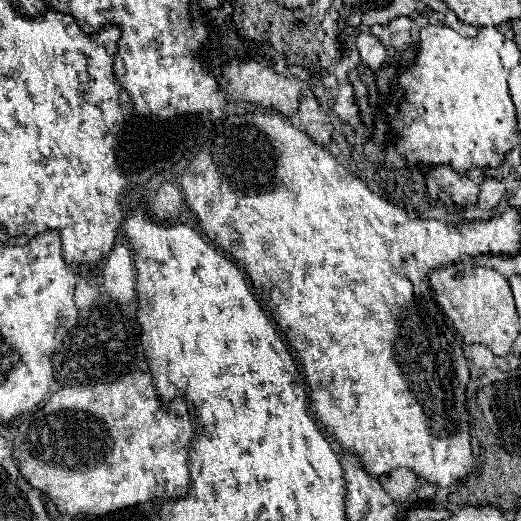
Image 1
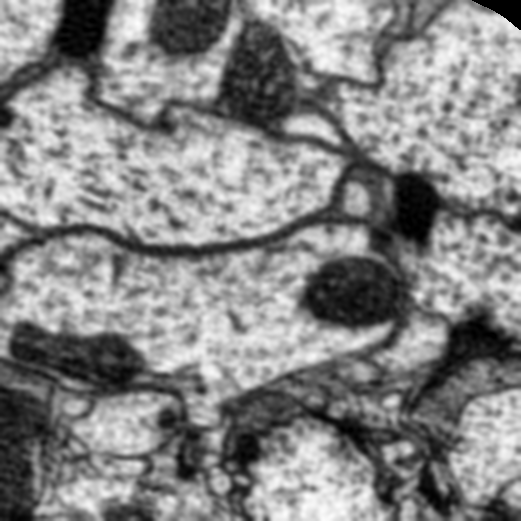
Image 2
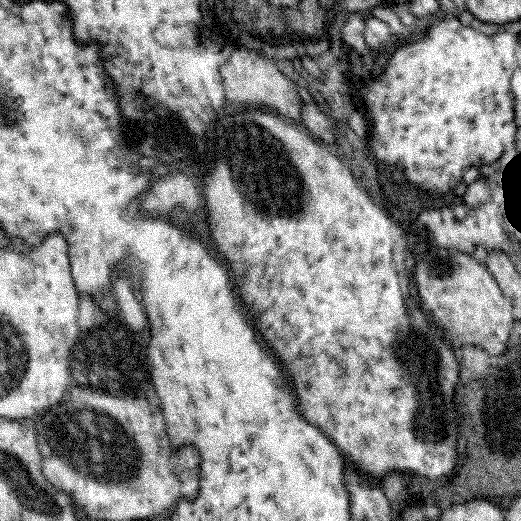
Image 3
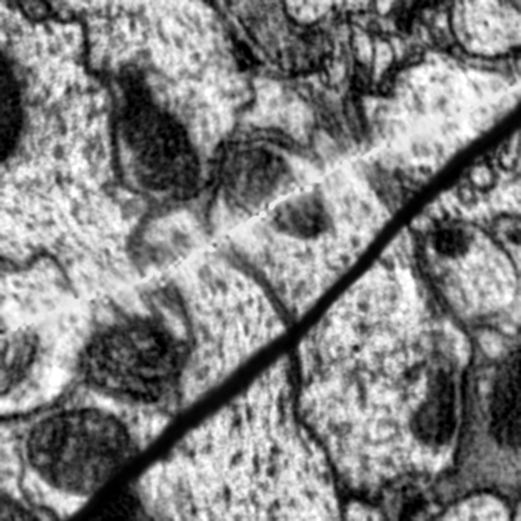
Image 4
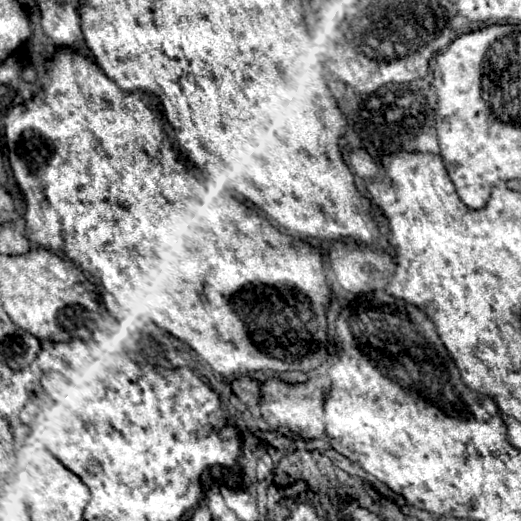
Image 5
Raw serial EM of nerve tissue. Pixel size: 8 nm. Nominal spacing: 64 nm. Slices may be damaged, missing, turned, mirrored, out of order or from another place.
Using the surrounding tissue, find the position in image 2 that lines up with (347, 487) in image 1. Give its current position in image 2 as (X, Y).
(22, 225)

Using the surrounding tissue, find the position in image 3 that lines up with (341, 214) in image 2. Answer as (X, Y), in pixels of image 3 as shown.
(195, 201)

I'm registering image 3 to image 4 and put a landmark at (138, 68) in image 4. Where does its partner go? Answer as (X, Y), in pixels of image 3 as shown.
(123, 45)

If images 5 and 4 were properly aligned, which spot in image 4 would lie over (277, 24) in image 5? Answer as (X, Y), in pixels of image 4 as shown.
(162, 473)

